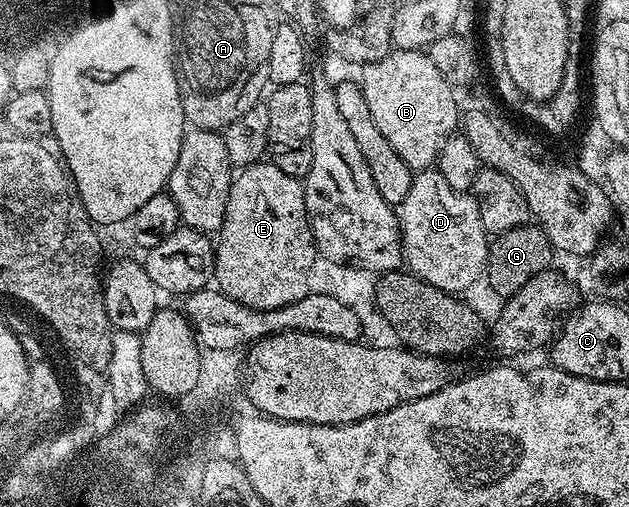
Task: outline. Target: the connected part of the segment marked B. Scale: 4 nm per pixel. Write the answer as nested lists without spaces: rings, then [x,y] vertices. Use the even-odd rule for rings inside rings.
[[[389,51],[386,57],[382,57],[373,63],[363,64],[364,79],[359,80],[362,93],[366,97],[366,106],[370,109],[370,117],[374,117],[374,125],[382,132],[382,137],[390,141],[390,149],[406,161],[413,172],[423,171],[435,164],[436,158],[440,155],[440,146],[445,139],[453,134],[458,127],[458,111],[456,115],[456,99],[454,89],[438,73],[434,61],[424,51]]]

